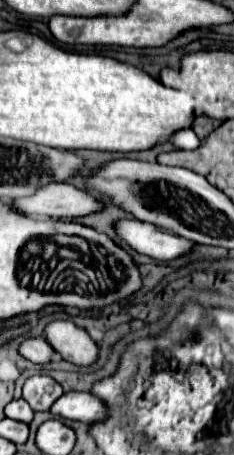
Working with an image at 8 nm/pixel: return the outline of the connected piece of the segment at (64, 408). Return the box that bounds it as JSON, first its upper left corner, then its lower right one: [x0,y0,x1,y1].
[50,391,106,423]

